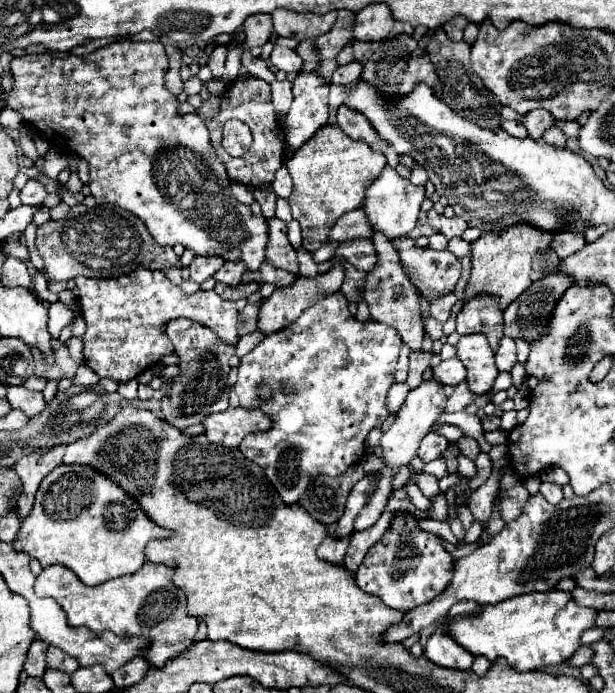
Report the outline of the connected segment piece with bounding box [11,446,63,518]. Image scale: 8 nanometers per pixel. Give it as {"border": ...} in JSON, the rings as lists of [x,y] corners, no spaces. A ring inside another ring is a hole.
{"border":[[[57,446],[51,452],[41,454],[41,456],[39,454],[27,454],[11,466],[23,482],[23,490],[19,494],[21,518],[25,518],[31,512],[33,498],[35,498],[35,492],[41,484],[41,478],[45,478],[45,474],[49,474],[55,466],[59,466],[61,458],[63,458],[63,446]]]}

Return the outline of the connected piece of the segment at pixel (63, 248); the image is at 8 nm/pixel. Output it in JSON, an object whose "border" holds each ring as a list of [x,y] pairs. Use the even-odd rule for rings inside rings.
{"border":[[[83,204],[73,206],[67,220],[45,222],[37,228],[37,250],[45,260],[45,276],[51,282],[67,282],[77,276],[89,278],[117,278],[121,274],[133,272],[137,266],[149,270],[161,270],[171,274],[171,282],[181,284],[181,262],[173,248],[159,246],[151,234],[147,234],[145,224],[121,210],[119,206],[95,206],[87,208]]]}

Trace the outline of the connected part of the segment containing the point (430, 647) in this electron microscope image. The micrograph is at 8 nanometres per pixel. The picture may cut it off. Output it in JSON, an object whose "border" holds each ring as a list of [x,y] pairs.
{"border":[[[439,626],[435,630],[435,634],[429,638],[427,648],[425,648],[425,656],[443,668],[453,668],[453,670],[471,670],[473,664],[473,656],[467,654],[467,650],[459,648],[459,644],[443,632],[445,626]]]}

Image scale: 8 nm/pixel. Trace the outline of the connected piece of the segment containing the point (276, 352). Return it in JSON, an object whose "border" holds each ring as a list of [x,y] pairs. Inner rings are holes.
{"border":[[[335,292],[335,294],[327,296],[327,298],[321,298],[315,306],[311,306],[311,310],[305,310],[305,312],[301,314],[301,318],[297,318],[297,322],[293,322],[291,326],[287,326],[287,330],[283,330],[283,334],[273,334],[271,338],[263,338],[263,342],[261,342],[257,348],[253,348],[245,358],[241,358],[239,378],[237,378],[237,384],[235,384],[235,392],[237,392],[237,396],[239,396],[239,402],[241,402],[241,406],[247,408],[247,410],[257,408],[257,410],[267,412],[267,416],[271,416],[271,420],[273,420],[273,428],[267,430],[267,432],[249,434],[249,436],[241,442],[239,450],[243,452],[243,456],[245,456],[247,460],[251,460],[251,462],[257,464],[259,468],[263,468],[265,476],[267,476],[269,482],[275,486],[275,490],[279,492],[281,500],[283,500],[287,506],[297,504],[297,502],[303,498],[303,494],[305,494],[311,478],[315,478],[315,476],[319,476],[319,474],[323,474],[323,476],[333,476],[333,478],[335,478],[335,476],[341,476],[349,466],[361,462],[361,458],[363,458],[363,454],[365,454],[365,438],[367,438],[367,434],[369,434],[373,428],[379,428],[379,426],[387,420],[387,416],[389,416],[385,402],[387,402],[387,390],[389,390],[391,384],[393,384],[393,370],[395,370],[395,366],[397,366],[397,358],[399,358],[399,348],[401,348],[401,344],[403,344],[403,342],[401,342],[401,336],[399,336],[399,332],[397,332],[395,328],[391,328],[391,326],[387,326],[387,324],[379,324],[379,322],[375,322],[375,320],[371,320],[371,322],[359,322],[359,320],[355,320],[355,318],[349,314],[349,310],[347,310],[347,298],[343,296],[343,292]],[[261,384],[269,384],[269,386],[273,388],[273,398],[271,398],[269,402],[263,402],[263,400],[259,398],[259,386],[261,386]]]}

